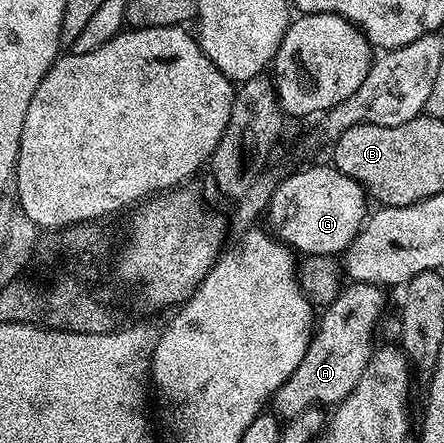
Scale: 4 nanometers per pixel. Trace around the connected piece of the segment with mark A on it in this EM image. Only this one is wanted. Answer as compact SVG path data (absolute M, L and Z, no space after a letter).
M354 281L342 288L335 303L324 306L325 314L316 322L303 363L271 399L272 412L278 418L295 418L313 406L336 407L355 391L355 383L359 383L373 355L373 332L385 313L385 293L380 285Z

